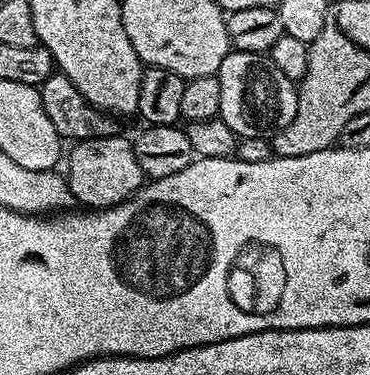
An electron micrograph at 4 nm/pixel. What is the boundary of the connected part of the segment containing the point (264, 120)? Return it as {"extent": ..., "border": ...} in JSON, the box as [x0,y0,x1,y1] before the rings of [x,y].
{"extent":[219,50,297,139],"border":[[[230,50],[219,65],[220,119],[241,139],[269,139],[291,125],[297,108],[297,87],[294,80],[283,77],[283,72],[264,54],[256,51]]]}

